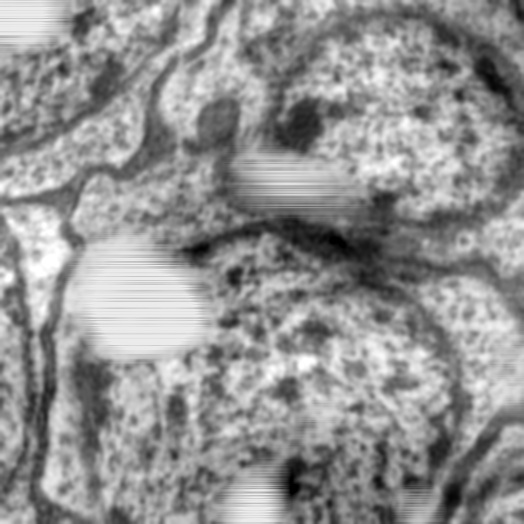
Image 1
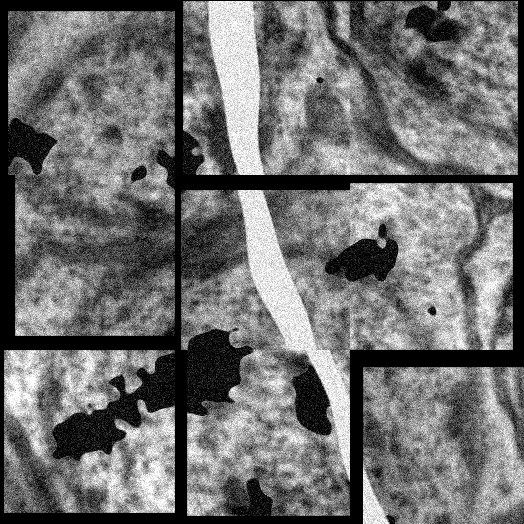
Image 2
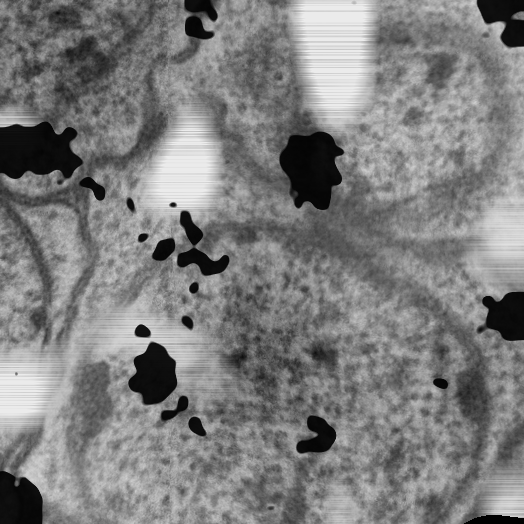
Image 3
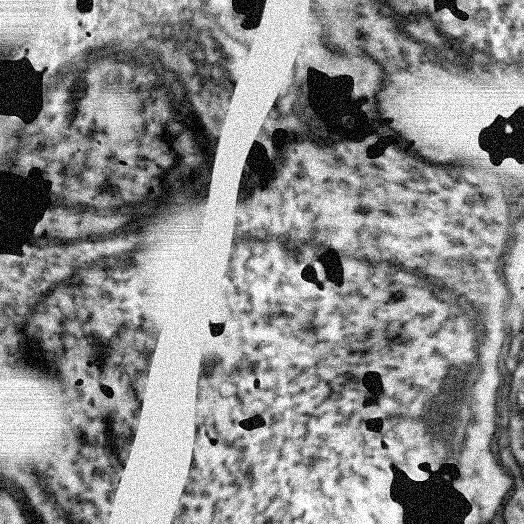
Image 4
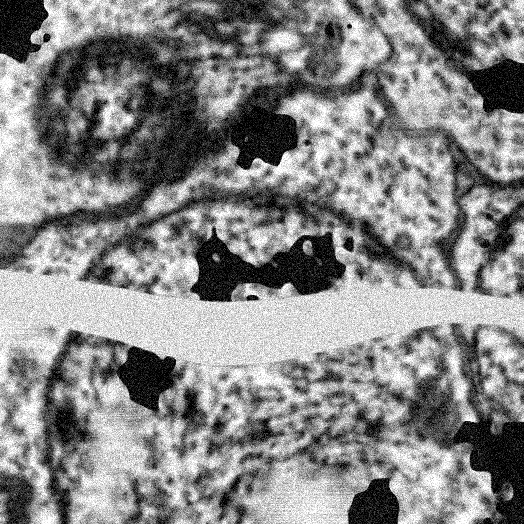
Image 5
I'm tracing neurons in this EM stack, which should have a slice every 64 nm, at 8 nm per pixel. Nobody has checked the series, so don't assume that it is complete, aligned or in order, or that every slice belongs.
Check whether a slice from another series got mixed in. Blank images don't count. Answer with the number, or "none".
none

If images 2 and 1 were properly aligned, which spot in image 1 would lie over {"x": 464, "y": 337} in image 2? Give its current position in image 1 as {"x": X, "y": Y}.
{"x": 58, "y": 325}

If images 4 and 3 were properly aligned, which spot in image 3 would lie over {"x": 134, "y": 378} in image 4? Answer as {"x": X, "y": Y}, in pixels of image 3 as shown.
{"x": 363, "y": 393}

